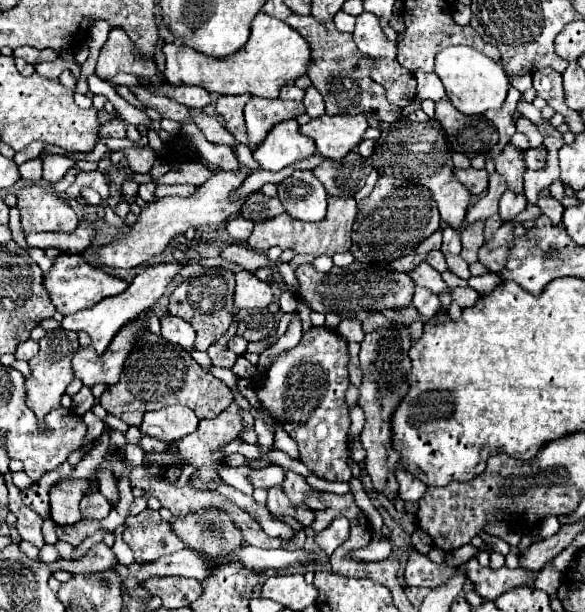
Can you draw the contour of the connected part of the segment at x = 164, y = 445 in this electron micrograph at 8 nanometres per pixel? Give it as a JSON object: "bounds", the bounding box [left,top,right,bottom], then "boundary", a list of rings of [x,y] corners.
{"bounds":[139,435,171,453],"boundary":[[[143,435],[139,441],[145,452],[162,453],[171,447],[170,443],[159,441],[155,438]]]}

